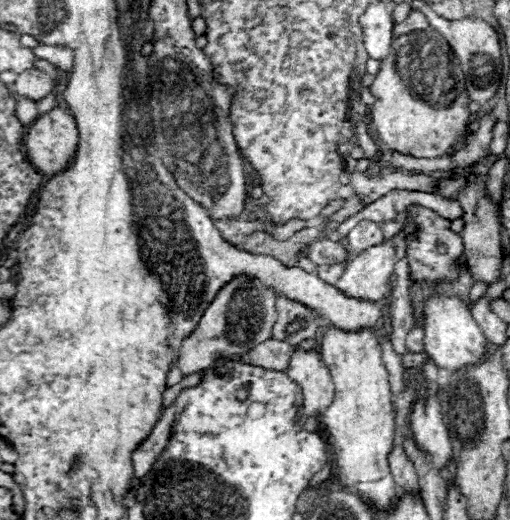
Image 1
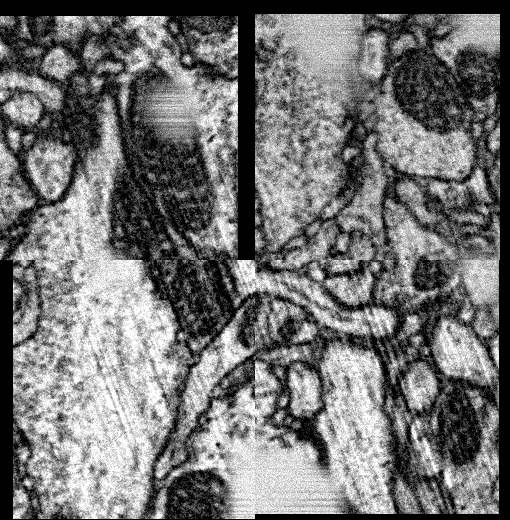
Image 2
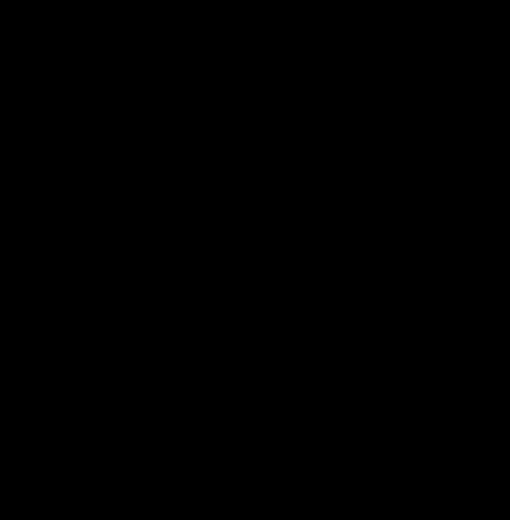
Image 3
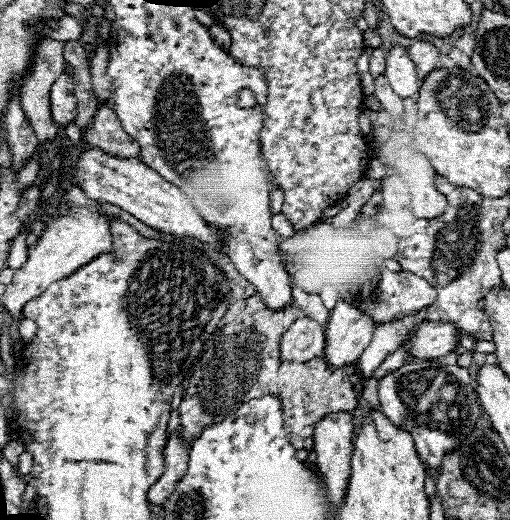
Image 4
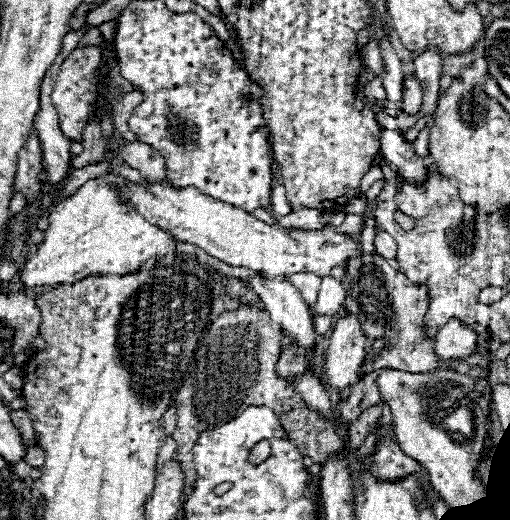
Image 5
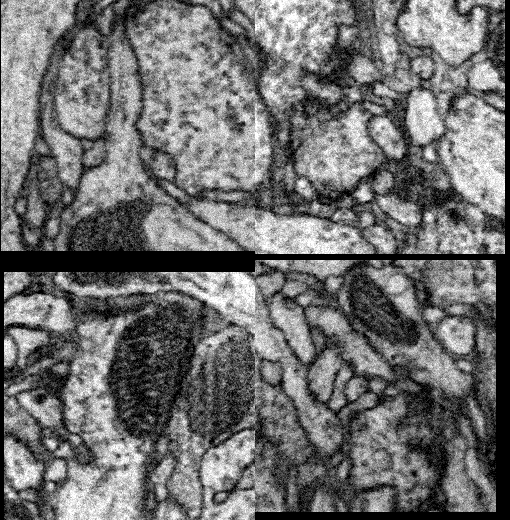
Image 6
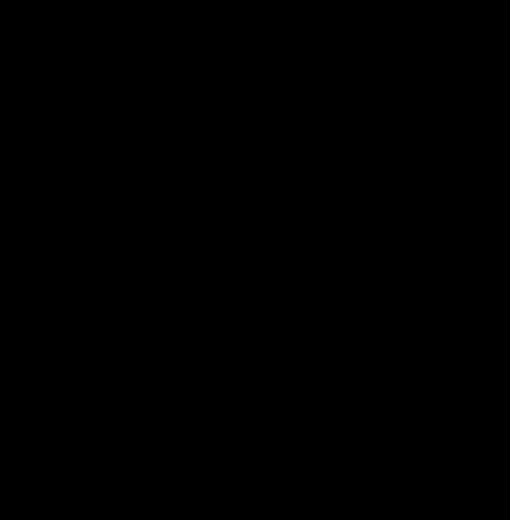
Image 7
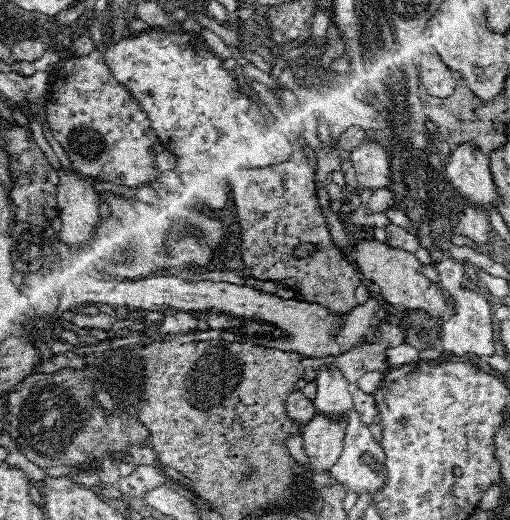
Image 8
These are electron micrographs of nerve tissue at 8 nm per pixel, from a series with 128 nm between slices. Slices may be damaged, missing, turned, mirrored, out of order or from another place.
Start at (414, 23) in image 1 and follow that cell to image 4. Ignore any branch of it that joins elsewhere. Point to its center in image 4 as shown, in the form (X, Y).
(423, 54)

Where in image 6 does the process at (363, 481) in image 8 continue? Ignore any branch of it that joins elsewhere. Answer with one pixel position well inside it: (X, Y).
(123, 223)

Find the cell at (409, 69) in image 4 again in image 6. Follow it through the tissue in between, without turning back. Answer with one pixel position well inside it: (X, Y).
(421, 121)

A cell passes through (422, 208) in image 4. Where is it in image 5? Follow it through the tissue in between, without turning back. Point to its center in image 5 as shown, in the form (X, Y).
(394, 148)

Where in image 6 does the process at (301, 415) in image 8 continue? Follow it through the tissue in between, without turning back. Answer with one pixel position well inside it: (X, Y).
(272, 373)

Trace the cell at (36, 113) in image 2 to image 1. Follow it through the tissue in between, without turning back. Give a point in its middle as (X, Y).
(35, 84)

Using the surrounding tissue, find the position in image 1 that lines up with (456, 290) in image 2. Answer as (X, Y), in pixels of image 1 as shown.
(467, 297)

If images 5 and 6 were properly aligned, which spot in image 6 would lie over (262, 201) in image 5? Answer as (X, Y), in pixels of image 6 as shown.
(256, 195)

